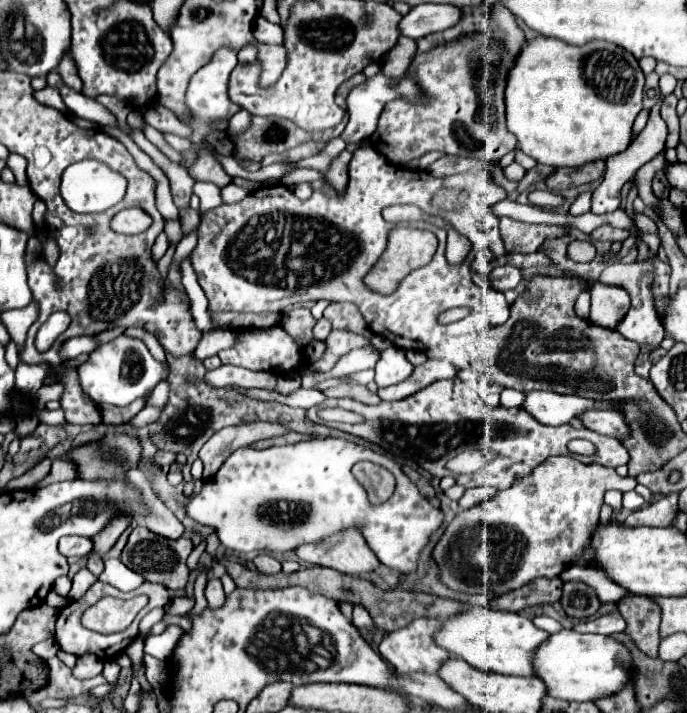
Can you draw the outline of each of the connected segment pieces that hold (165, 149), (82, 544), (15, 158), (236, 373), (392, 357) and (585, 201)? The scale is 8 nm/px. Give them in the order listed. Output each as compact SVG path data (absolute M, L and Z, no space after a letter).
M144 123L142 125L142 131L144 131L144 135L146 135L146 139L148 141L152 141L166 157L170 157L172 161L176 161L176 163L180 163L180 153L176 153L166 141L164 141L164 137L162 137L162 133L158 131L158 129L154 129L152 125L148 125L148 123Z
M62 537L60 539L60 553L64 557L84 557L90 555L92 541L88 537Z
M10 153L6 164L14 173L16 184L22 186L28 183L26 175L27 161L22 156Z
M222 365L214 371L204 375L204 383L210 387L224 387L224 385L240 385L240 387L262 387L262 389L276 389L276 375L274 373L254 373L244 367Z
M390 347L390 349L382 351L382 355L376 363L376 383L378 383L378 387L396 385L396 383L408 379L412 375L412 371L414 371L414 367L406 361L402 349Z
M586 191L586 193L578 195L576 201L570 205L570 213L572 213L572 215L588 213L588 209L590 209L590 197L592 197L592 191Z

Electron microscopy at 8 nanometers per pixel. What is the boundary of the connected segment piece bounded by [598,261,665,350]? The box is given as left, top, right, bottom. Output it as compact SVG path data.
M652 261L646 263L612 263L608 265L602 273L600 273L600 283L602 285L616 285L628 291L628 295L632 297L632 307L628 311L628 315L620 321L618 325L618 333L622 337L626 337L628 341L634 341L638 345L650 345L652 350L657 350L661 341L665 337L664 327L662 325L661 317L658 317L656 309L654 309L654 299L652 299L652 289L650 289L650 281L652 281Z

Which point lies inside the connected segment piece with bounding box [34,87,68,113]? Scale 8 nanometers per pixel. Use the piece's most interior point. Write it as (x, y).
(49, 96)

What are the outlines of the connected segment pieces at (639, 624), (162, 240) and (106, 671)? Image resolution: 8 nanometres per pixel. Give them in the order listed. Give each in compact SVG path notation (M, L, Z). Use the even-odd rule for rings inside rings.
M630 595L618 603L618 611L622 613L628 625L628 637L632 643L648 657L658 657L660 645L660 607L640 595Z
M160 233L160 235L158 235L158 239L156 239L156 243L154 243L154 247L152 247L152 261L154 261L154 263L158 263L158 261L160 261L160 257L166 253L166 249L168 249L166 233Z
M114 659L107 660L104 662L102 674L110 685L117 685L120 674L120 665L118 665Z

